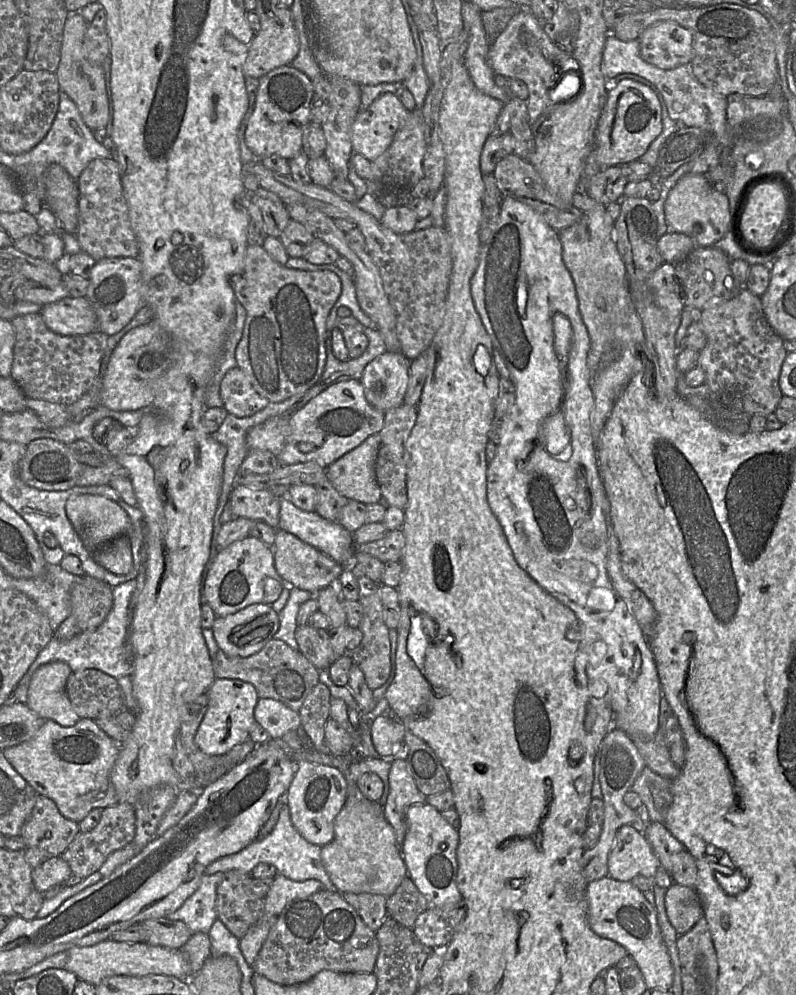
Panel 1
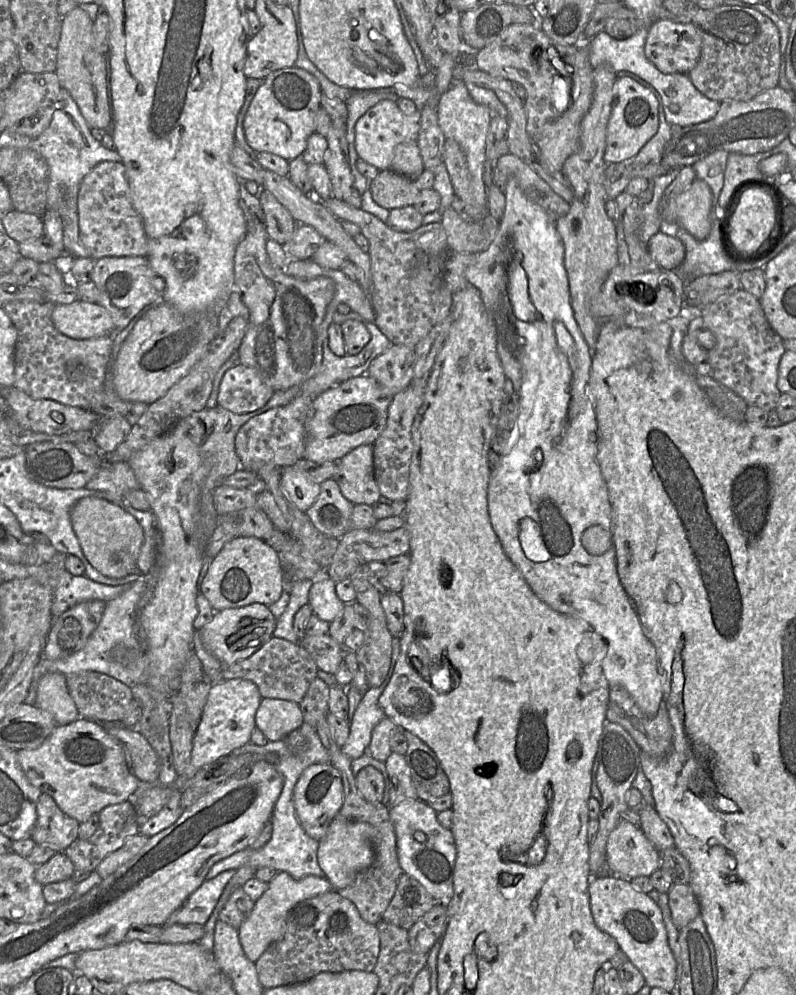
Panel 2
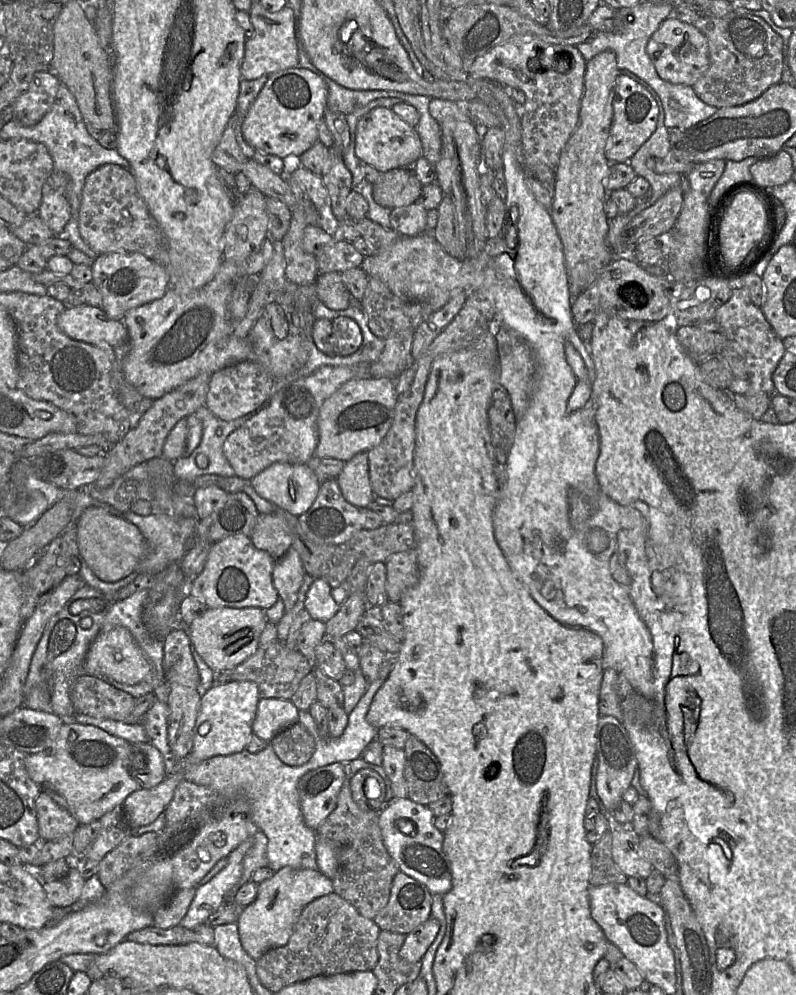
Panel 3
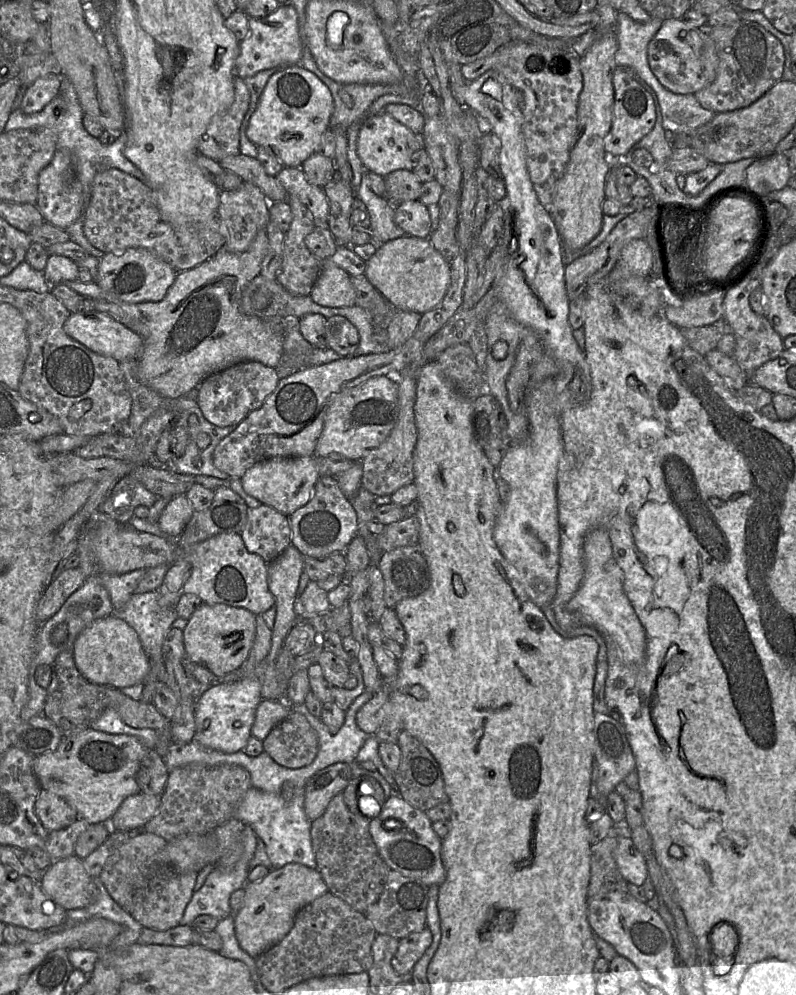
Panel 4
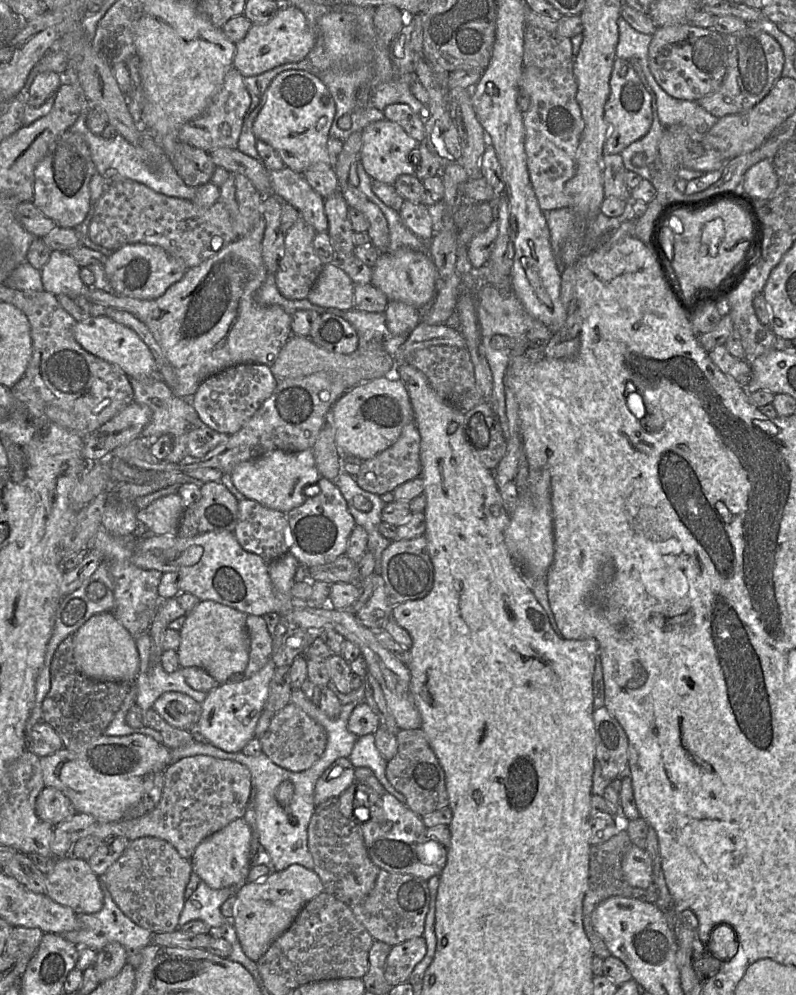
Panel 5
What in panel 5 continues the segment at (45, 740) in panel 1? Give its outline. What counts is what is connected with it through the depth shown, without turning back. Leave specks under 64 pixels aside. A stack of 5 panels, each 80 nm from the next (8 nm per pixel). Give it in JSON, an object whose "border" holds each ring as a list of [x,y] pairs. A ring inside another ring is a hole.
{"border":[[[144,734],[127,736],[102,735],[78,750],[65,747],[41,758],[42,776],[45,787],[60,790],[72,802],[75,810],[99,820],[116,822],[123,819],[126,811],[142,800],[145,778],[156,772],[165,771],[171,764],[170,749]]]}

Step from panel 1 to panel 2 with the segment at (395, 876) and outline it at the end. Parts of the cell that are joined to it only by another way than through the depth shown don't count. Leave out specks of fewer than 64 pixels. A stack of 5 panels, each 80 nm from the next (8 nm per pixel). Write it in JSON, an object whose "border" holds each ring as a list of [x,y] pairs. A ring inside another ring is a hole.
{"border":[[[338,815],[333,819],[326,835],[319,841],[317,859],[334,890],[350,886],[358,874],[373,864],[375,859],[374,836],[375,829],[368,823],[348,820]]]}

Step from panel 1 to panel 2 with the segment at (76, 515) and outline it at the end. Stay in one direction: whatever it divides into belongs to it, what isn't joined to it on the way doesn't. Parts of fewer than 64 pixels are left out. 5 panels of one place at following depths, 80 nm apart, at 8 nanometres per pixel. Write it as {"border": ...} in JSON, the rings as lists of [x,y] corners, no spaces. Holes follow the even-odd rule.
{"border":[[[84,497],[70,510],[70,519],[85,558],[98,572],[109,578],[123,578],[137,568],[143,529],[122,507],[105,499]]]}

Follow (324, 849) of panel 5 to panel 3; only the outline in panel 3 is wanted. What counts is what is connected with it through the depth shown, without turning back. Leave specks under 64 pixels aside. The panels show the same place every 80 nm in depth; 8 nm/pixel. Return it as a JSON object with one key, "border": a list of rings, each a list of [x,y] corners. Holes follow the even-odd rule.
{"border":[[[348,773],[339,792],[336,808],[318,827],[316,835],[343,846],[335,848],[339,868],[332,879],[334,893],[354,906],[362,916],[373,920],[387,905],[393,879],[400,870],[384,845],[379,827],[379,811],[363,811],[358,807],[352,797],[350,778]]]}

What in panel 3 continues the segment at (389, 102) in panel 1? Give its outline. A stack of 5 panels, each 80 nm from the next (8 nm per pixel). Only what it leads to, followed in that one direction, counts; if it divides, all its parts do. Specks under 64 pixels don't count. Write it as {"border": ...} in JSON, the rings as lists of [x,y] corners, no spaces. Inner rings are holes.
{"border":[[[377,107],[362,116],[356,126],[355,154],[380,173],[395,168],[412,167],[422,156],[422,144],[416,127],[412,127],[391,108]]]}

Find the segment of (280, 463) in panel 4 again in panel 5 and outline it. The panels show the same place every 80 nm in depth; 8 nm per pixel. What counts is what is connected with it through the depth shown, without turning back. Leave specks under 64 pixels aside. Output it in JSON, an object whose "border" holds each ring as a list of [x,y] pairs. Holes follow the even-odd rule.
{"border":[[[311,449],[299,452],[273,450],[256,459],[238,464],[230,473],[235,487],[246,499],[288,513],[313,495],[313,489],[321,477]]]}

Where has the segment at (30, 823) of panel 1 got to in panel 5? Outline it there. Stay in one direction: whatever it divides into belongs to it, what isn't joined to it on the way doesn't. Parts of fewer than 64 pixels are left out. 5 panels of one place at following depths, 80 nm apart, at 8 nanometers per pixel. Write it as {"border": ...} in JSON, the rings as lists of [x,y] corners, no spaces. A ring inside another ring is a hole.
{"border":[[[44,787],[36,800],[35,810],[41,820],[54,826],[77,812],[70,799],[53,787]]]}

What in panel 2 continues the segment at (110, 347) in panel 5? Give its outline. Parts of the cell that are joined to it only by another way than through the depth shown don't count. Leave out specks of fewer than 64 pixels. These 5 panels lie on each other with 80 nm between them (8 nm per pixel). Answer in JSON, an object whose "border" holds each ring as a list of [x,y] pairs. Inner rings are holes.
{"border":[[[78,299],[71,304],[58,304],[51,318],[56,330],[72,339],[92,339],[115,333],[111,316],[98,303]]]}

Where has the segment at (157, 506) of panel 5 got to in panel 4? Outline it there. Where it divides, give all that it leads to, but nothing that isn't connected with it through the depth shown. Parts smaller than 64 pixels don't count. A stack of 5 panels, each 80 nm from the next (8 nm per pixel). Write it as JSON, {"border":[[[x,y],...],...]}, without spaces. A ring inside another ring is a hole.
{"border":[[[178,495],[168,500],[156,522],[166,537],[178,538],[194,512],[186,495]]]}

